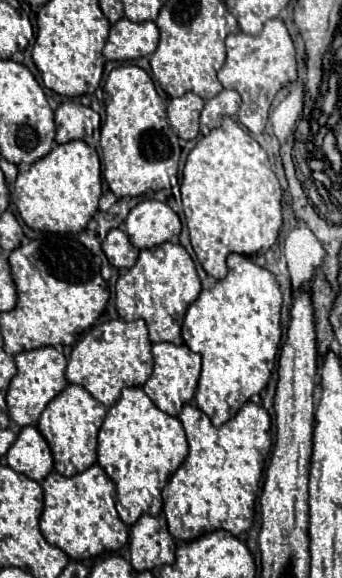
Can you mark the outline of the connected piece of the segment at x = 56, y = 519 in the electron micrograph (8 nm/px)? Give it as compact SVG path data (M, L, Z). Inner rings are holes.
M95 464L85 472L65 478L55 470L41 482L45 492L45 508L41 516L41 532L51 546L61 548L71 558L95 558L117 552L129 538L127 526L115 510L115 484L105 470Z

